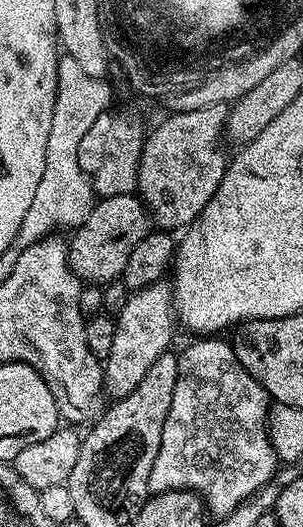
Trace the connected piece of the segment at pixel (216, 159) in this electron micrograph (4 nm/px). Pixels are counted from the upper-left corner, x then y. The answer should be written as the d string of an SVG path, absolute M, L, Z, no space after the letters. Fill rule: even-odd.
M194 106L170 115L146 133L136 193L144 202L150 219L160 229L177 232L190 226L200 216L223 180L227 154L225 158L221 138L223 142L229 106Z

